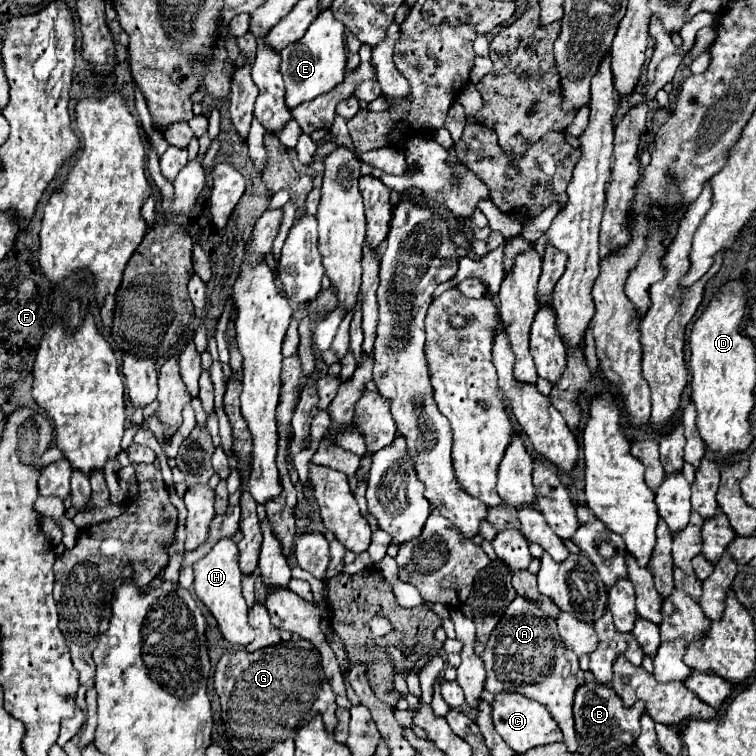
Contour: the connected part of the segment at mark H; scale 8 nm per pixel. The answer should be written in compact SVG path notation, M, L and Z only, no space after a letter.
M230 537L219 540L207 555L194 564L194 590L196 596L210 608L210 612L218 620L222 636L228 642L246 646L254 640L254 628L248 624L248 604L242 596L239 550Z

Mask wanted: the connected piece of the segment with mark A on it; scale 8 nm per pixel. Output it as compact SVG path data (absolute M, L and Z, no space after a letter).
M516 596L512 604L506 608L504 616L496 624L486 644L486 650L480 654L486 664L486 682L484 688L488 692L514 690L524 692L524 696L532 700L540 700L552 712L552 718L560 724L564 732L564 742L568 750L576 752L578 738L574 732L572 718L572 700L576 688L584 682L584 672L578 666L578 656L566 648L566 644L556 636L556 620L544 616L538 604Z

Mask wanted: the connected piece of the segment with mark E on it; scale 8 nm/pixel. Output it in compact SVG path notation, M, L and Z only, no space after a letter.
M328 8L326 12L322 10L318 14L318 18L310 24L308 32L304 34L304 38L296 40L296 44L288 44L286 48L282 48L280 52L282 62L280 62L280 72L284 76L286 82L286 104L288 108L294 108L306 100L312 100L328 90L332 90L336 84L340 84L344 80L344 66L346 66L346 28L344 24L340 24L334 16L332 10Z

